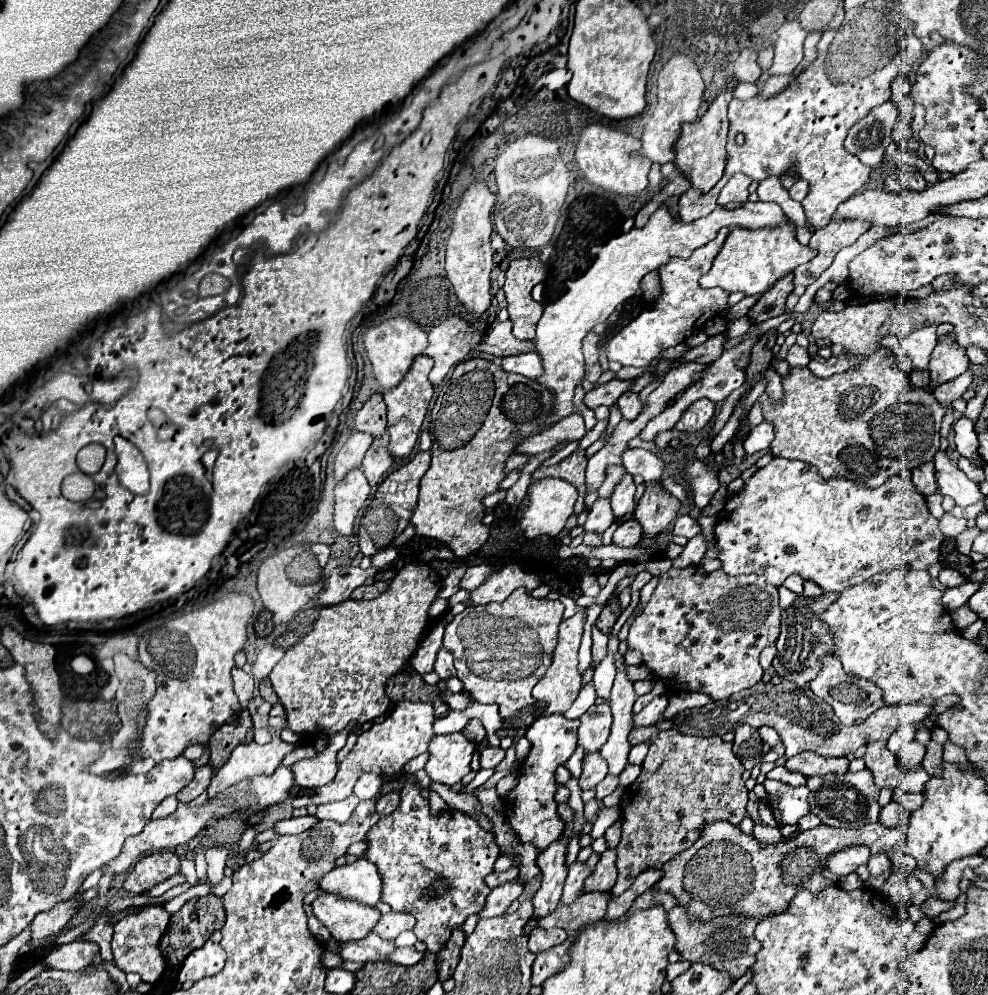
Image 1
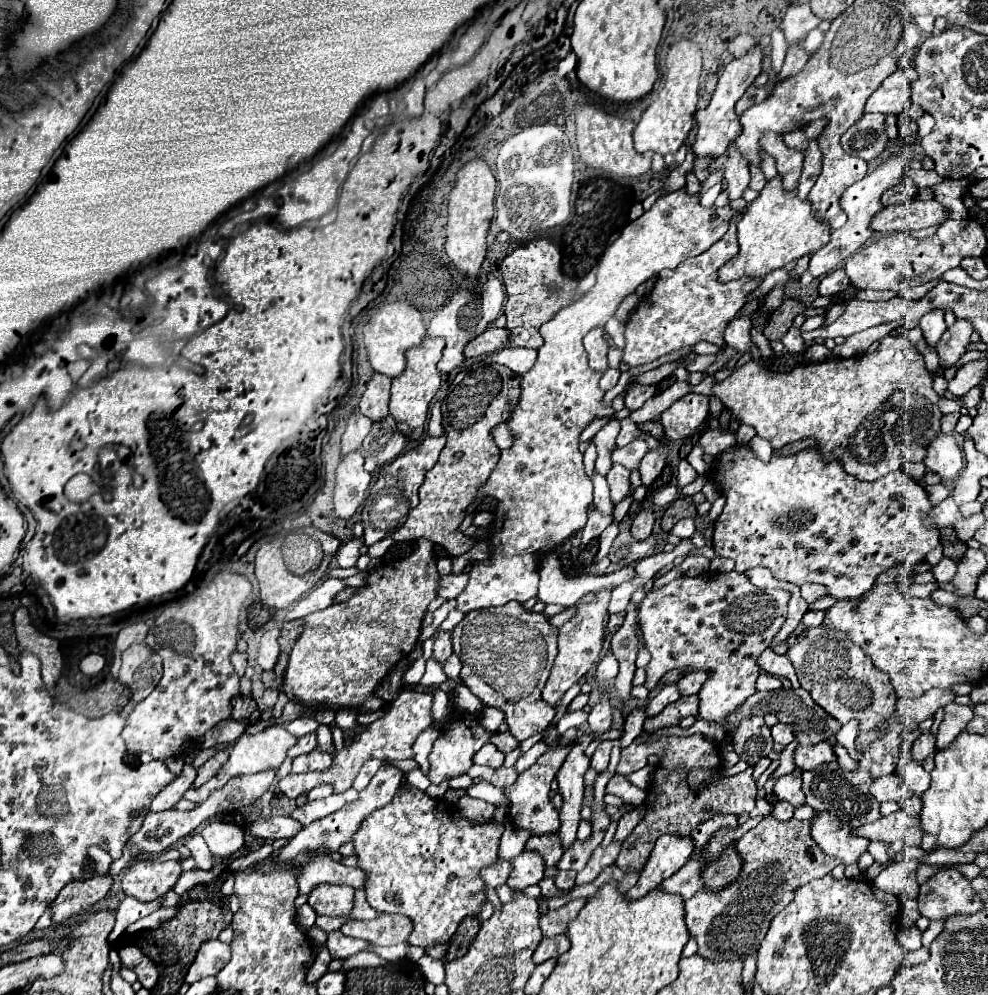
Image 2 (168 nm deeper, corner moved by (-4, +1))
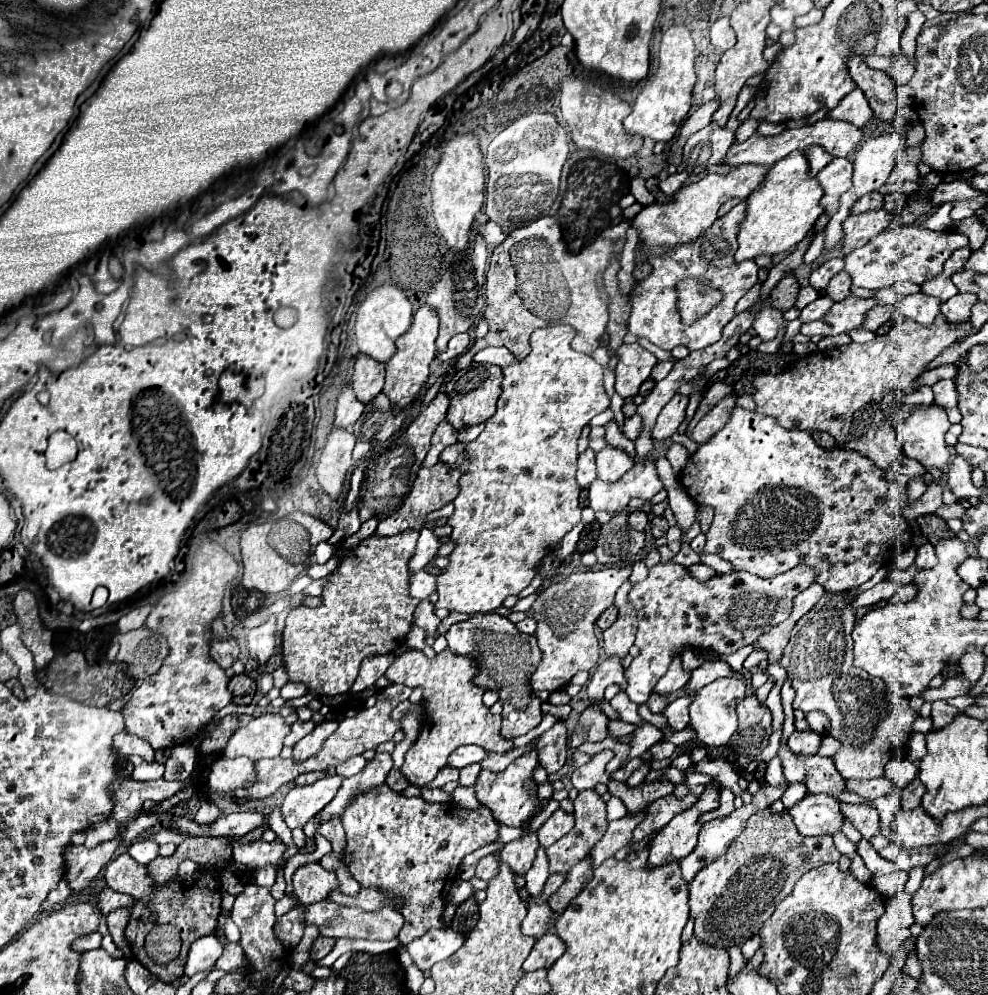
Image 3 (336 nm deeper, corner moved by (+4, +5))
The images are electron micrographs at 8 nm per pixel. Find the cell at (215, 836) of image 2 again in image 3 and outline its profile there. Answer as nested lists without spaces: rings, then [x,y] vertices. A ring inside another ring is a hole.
[[[203,803],[201,809],[195,815],[195,823],[197,825],[211,825],[219,815],[221,813],[219,813],[219,809],[213,803]]]

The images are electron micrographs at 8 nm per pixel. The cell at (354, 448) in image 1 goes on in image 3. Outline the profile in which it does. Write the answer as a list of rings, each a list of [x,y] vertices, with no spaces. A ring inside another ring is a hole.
[[[347,387],[341,391],[339,401],[337,401],[337,411],[335,411],[335,427],[339,429],[351,429],[357,419],[363,413],[363,405],[357,401],[357,397],[353,395],[353,389]]]

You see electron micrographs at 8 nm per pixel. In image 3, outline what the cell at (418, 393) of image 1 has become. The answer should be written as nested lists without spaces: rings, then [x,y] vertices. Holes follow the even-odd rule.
[[[421,305],[413,315],[415,317],[413,317],[411,329],[395,341],[397,353],[387,361],[387,377],[385,377],[383,393],[389,397],[395,415],[411,407],[419,399],[423,385],[429,379],[429,365],[435,359],[435,339],[437,339],[437,327],[439,327],[437,313],[431,307]]]

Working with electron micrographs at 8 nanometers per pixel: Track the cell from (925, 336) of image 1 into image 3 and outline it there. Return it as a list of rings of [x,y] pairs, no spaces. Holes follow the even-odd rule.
[[[915,293],[915,295],[903,297],[897,303],[899,313],[903,313],[905,317],[909,317],[909,319],[921,323],[921,325],[933,323],[933,319],[939,313],[939,305],[941,305],[941,301],[937,297],[931,297],[931,295],[925,295],[925,293]]]

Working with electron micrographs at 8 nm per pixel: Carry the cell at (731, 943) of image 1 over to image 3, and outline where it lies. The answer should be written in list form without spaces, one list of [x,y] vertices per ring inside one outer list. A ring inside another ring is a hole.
[[[763,809],[753,813],[745,831],[731,843],[729,851],[699,871],[689,883],[689,913],[695,921],[697,939],[721,949],[743,945],[759,933],[761,923],[765,923],[777,903],[791,893],[803,873],[823,863],[839,861],[839,857],[841,853],[831,837],[799,835],[789,811],[773,813],[771,809]]]

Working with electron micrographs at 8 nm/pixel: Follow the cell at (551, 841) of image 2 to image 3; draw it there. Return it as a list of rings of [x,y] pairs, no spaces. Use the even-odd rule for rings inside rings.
[[[557,809],[557,811],[541,825],[541,829],[537,831],[537,837],[539,837],[541,847],[547,849],[547,847],[551,847],[555,841],[559,841],[561,837],[565,837],[565,835],[571,831],[573,821],[575,821],[573,815],[565,813],[563,809]]]

